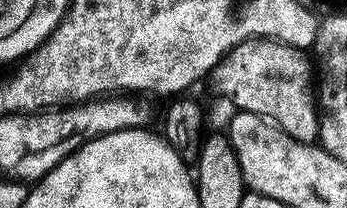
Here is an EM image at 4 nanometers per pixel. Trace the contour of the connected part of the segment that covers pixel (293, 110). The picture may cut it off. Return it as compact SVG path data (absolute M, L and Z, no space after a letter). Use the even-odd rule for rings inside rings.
M246 38L243 42L236 42L230 50L220 59L218 66L213 71L213 79L215 78L215 86L219 89L218 93L222 97L229 99L232 107L236 111L244 110L250 114L259 114L265 120L270 120L274 125L278 126L280 130L290 137L294 138L300 144L311 144L318 139L319 136L319 111L317 109L317 90L313 85L313 62L310 57L302 50L298 50L295 46L286 46L283 42L277 42L273 38Z

